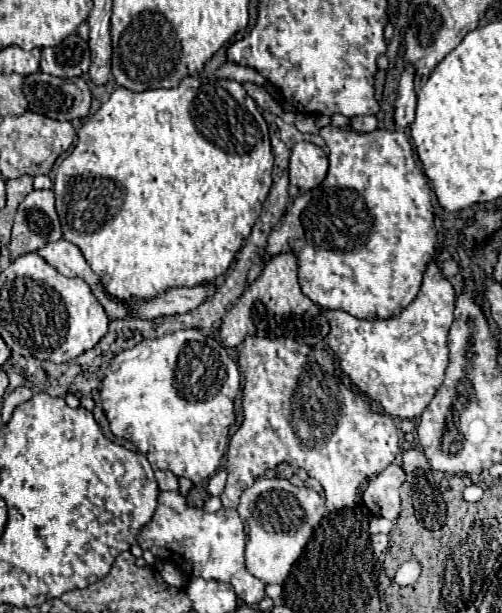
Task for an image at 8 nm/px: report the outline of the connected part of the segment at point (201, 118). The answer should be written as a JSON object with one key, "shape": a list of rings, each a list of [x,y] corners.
{"shape":[[[187,76],[187,78],[183,78],[183,80],[181,80],[181,84],[179,84],[177,88],[171,88],[171,90],[167,90],[167,88],[159,88],[159,90],[131,92],[131,90],[127,90],[127,88],[117,88],[117,90],[109,96],[109,100],[107,100],[107,102],[105,102],[105,104],[103,104],[103,106],[93,114],[93,118],[85,120],[85,124],[81,126],[77,146],[75,146],[75,148],[73,148],[73,152],[71,152],[71,154],[69,154],[69,156],[59,164],[59,168],[57,168],[57,172],[55,172],[55,186],[53,186],[53,190],[55,190],[55,196],[57,196],[57,214],[59,214],[59,220],[61,220],[63,238],[65,238],[67,242],[73,242],[75,246],[79,246],[79,250],[83,252],[83,256],[85,256],[87,264],[93,268],[93,272],[95,272],[97,276],[101,276],[101,282],[103,282],[105,290],[107,290],[113,298],[119,298],[119,300],[137,300],[137,302],[147,302],[147,300],[153,300],[155,296],[163,294],[163,292],[165,292],[165,290],[169,290],[169,288],[191,288],[191,286],[201,284],[201,282],[213,282],[217,276],[221,276],[221,274],[225,274],[225,272],[227,272],[227,268],[229,268],[231,260],[235,258],[237,250],[243,246],[243,238],[247,238],[247,236],[251,234],[251,228],[253,228],[255,220],[259,218],[259,212],[261,212],[261,208],[263,208],[263,202],[265,202],[265,198],[267,198],[267,194],[269,194],[272,186],[272,171],[273,153],[267,122],[265,121],[262,112],[257,110],[257,104],[253,102],[253,98],[243,90],[243,86],[241,86],[239,82],[233,82],[233,80],[221,80],[221,78],[211,78],[211,76],[199,76],[199,78]]]}

